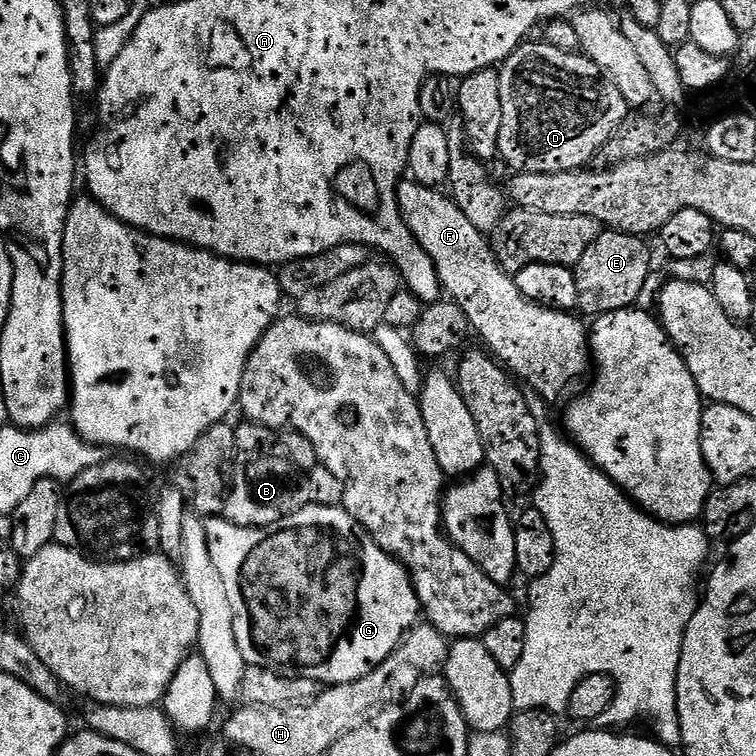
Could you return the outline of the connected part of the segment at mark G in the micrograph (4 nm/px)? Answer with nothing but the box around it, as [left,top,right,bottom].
[206,503,422,686]

